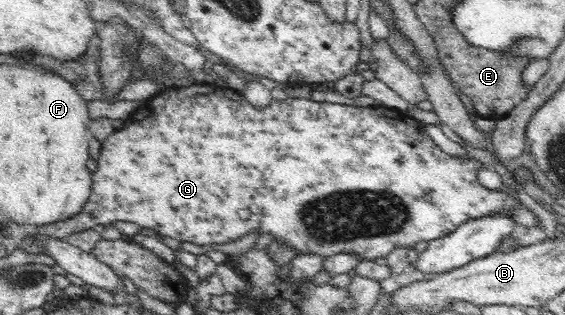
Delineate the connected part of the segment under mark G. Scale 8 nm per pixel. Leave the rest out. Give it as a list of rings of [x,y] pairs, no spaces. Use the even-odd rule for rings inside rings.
[[[193,80],[193,87],[187,89],[173,89],[157,95],[151,99],[143,109],[139,109],[133,119],[127,123],[123,131],[107,135],[107,141],[103,143],[101,157],[97,163],[97,171],[93,173],[91,181],[91,193],[87,197],[87,203],[79,211],[79,215],[51,223],[51,225],[37,225],[37,233],[26,235],[20,243],[21,250],[31,253],[41,253],[42,247],[36,243],[39,235],[54,237],[65,240],[69,233],[79,233],[87,229],[95,229],[95,225],[109,225],[115,221],[129,221],[137,223],[141,227],[149,227],[156,230],[161,236],[166,235],[177,239],[177,241],[187,241],[195,245],[221,245],[221,243],[231,243],[239,239],[245,233],[268,233],[273,239],[276,237],[285,247],[291,247],[297,253],[316,253],[322,258],[335,253],[354,253],[360,259],[375,261],[377,257],[386,257],[395,247],[406,247],[410,252],[417,251],[427,241],[433,241],[437,237],[445,237],[453,233],[463,221],[483,217],[483,215],[495,215],[504,213],[513,221],[521,225],[535,227],[539,226],[537,216],[529,209],[525,208],[516,194],[512,191],[491,190],[479,184],[477,173],[482,167],[488,167],[475,158],[455,157],[444,153],[427,133],[422,125],[418,123],[404,111],[394,108],[379,107],[367,108],[345,104],[335,104],[329,102],[315,102],[308,98],[290,98],[286,100],[274,100],[271,105],[264,108],[256,108],[247,105],[247,100],[243,101],[240,92],[226,86],[201,84]]]

